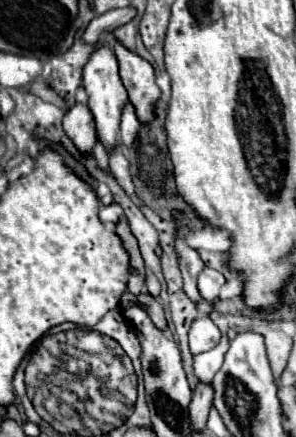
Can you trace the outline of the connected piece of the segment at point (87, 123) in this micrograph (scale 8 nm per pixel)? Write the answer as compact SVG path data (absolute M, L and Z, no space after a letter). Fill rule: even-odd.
M87 105L71 107L63 117L63 129L73 145L85 155L93 155L93 147L97 143L97 135L93 129L93 115L89 113Z

